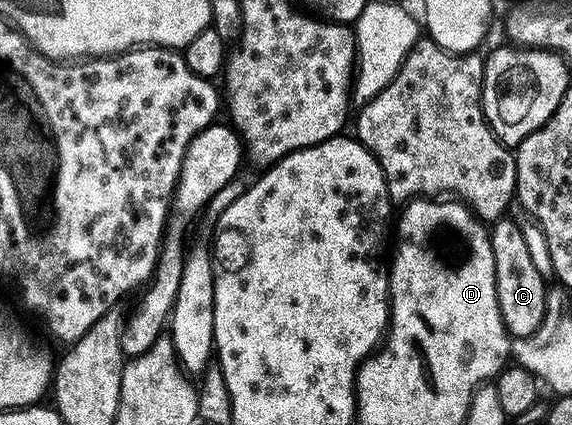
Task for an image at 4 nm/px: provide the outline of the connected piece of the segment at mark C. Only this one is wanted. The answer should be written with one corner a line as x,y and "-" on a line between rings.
496,225
491,228
492,248
494,249
494,265
496,266
496,288
498,289
498,309
502,309
502,321
506,325
508,334
513,340
529,339
538,329
542,329
542,321
545,317
546,305
548,304
548,293
550,284
544,280
536,259
532,256
532,247
524,236
520,227
504,227

